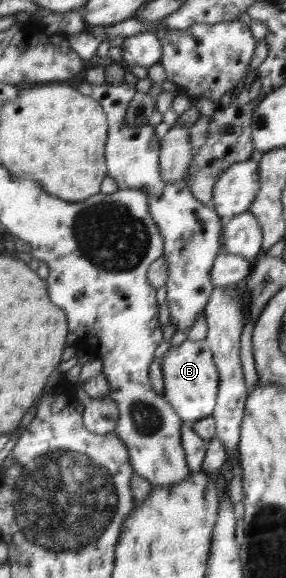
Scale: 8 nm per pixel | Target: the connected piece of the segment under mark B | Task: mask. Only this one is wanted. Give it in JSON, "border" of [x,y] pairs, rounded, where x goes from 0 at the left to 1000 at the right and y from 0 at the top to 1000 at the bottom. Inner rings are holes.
{"border":[[[650,588],[629,599],[598,600],[563,623],[577,685],[615,716],[650,732],[734,721],[752,704],[766,673],[766,647],[738,600],[720,588]]]}

